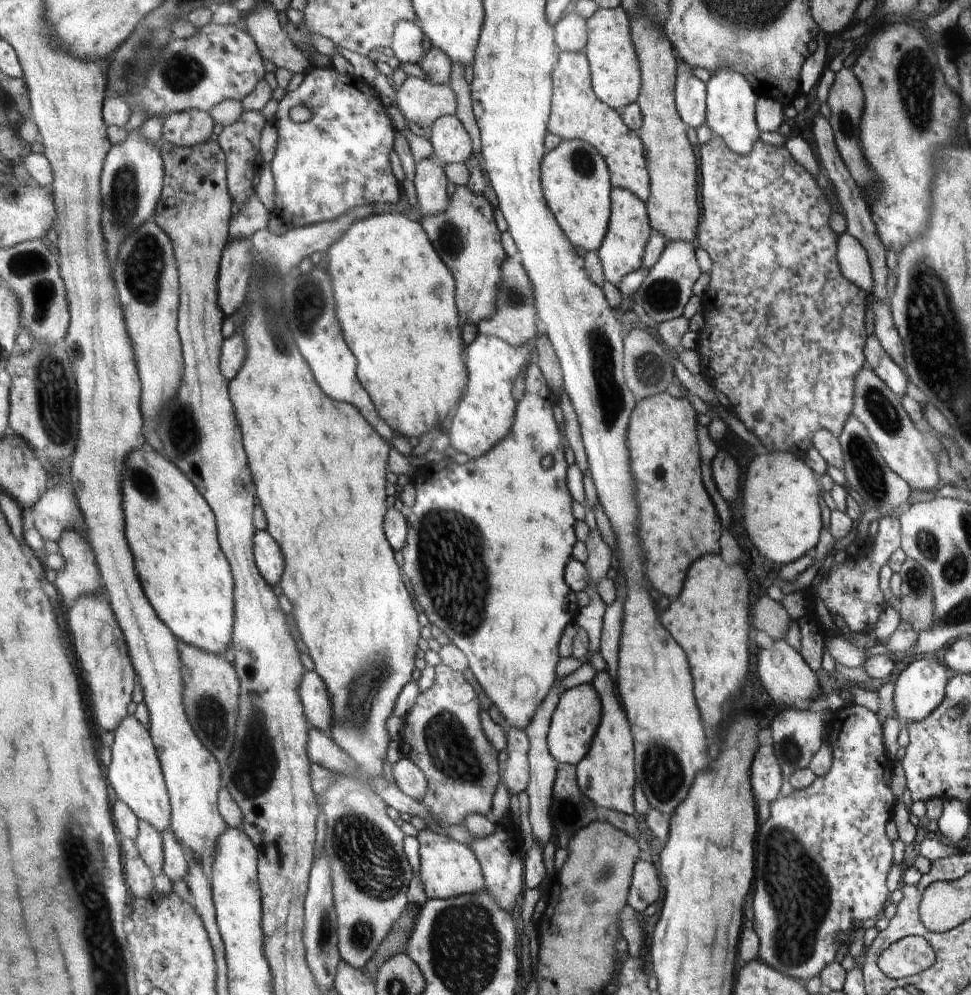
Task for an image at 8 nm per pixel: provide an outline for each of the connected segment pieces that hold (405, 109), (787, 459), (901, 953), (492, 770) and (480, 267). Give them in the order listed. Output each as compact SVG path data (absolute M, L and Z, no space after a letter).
M408 75L396 91L395 105L416 131L421 129L423 133L427 133L437 118L442 115L455 115L457 113L457 94L449 85L435 85L426 79Z
M759 452L750 466L748 466L747 478L744 490L744 528L758 548L762 556L780 565L790 564L805 556L810 548L818 544L818 536L822 530L820 524L820 506L818 506L818 475L808 463L792 456L792 452Z
M901 938L880 956L880 969L891 977L903 978L929 969L936 961L936 951L926 938Z
M444 663L435 666L434 685L417 696L414 706L403 718L402 733L399 738L399 748L402 757L409 758L422 770L426 777L428 788L423 799L426 808L438 820L438 824L458 826L473 814L489 818L490 802L494 798L494 790L498 786L498 766L494 746L484 736L481 722L478 720L478 698L472 686L466 682L463 673L456 672L453 667Z
M466 186L451 188L452 201L449 208L428 216L421 221L434 250L440 260L449 267L456 280L456 306L461 312L461 319L470 324L477 324L480 318L486 318L494 312L497 282L501 280L501 264L506 259L500 230L494 222L493 200L486 194L474 194Z

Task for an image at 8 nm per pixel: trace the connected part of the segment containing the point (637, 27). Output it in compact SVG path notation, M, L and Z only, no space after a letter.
M640 10L629 16L631 31L641 62L641 96L637 105L641 107L642 121L639 133L646 150L650 150L650 178L654 178L654 198L649 198L650 222L654 232L662 234L669 242L692 242L698 226L698 164L694 148L686 138L685 122L676 112L676 56L663 31Z

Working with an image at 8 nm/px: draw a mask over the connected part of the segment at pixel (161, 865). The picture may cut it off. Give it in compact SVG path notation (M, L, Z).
M140 821L140 838L136 841L146 864L152 868L155 876L165 872L165 842L161 830L150 822Z

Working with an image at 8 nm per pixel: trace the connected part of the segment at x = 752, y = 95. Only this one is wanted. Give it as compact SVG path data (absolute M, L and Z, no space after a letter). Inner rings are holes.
M726 68L714 72L705 86L708 91L706 124L714 135L718 134L725 140L725 144L730 150L736 154L748 156L753 152L754 145L757 144L760 136L755 113L758 96L753 90L752 84L736 70Z

